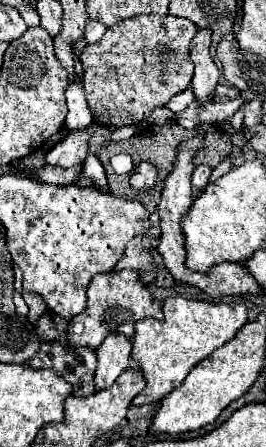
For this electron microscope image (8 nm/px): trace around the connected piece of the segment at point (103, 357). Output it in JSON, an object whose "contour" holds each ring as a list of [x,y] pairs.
{"contour":[[[109,334],[103,340],[103,346],[95,350],[97,354],[97,372],[95,372],[95,390],[109,388],[119,374],[129,368],[133,344],[121,334]]]}

